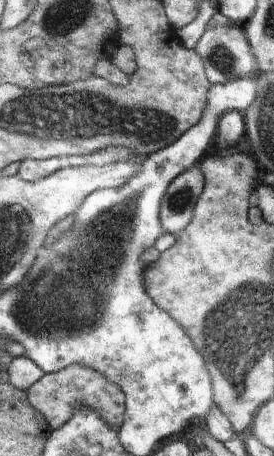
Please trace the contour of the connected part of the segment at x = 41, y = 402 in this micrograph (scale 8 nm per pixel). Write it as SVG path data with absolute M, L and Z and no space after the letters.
M77 364L68 365L55 373L45 373L40 380L28 388L27 397L29 403L44 415L46 422L49 422L53 429L60 428L73 417L77 409L82 409L83 406L94 409L108 428L116 432L120 431L124 422L126 396L120 386L105 379L94 369Z

